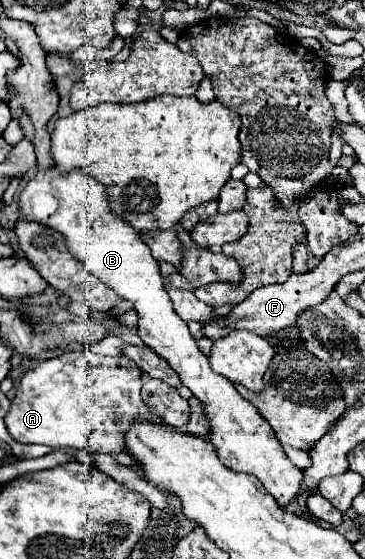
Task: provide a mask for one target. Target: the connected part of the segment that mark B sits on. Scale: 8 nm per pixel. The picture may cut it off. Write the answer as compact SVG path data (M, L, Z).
M52 166L48 174L36 174L20 194L18 220L38 222L50 230L60 232L66 238L66 248L72 256L84 262L88 270L120 298L134 304L134 312L138 314L140 340L160 358L164 358L178 374L182 384L190 388L192 396L200 400L202 410L210 422L210 432L202 438L206 438L216 448L220 462L234 472L256 476L276 498L276 502L286 506L300 492L304 478L302 470L288 460L282 444L276 442L270 424L258 414L258 410L238 394L228 378L212 372L208 358L198 350L198 344L192 338L186 322L180 320L172 308L168 292L164 290L158 260L140 240L140 234L130 230L132 226L124 226L124 222L120 222L120 218L108 210L104 186L100 186L100 182L82 170L60 174Z

